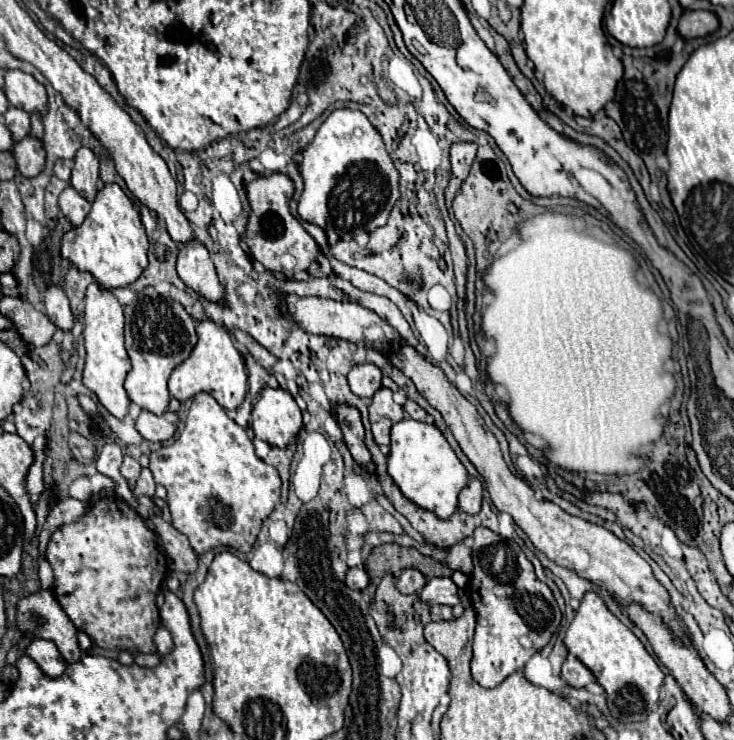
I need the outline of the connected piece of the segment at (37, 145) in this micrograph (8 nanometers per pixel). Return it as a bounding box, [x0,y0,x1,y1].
[12,137,46,177]

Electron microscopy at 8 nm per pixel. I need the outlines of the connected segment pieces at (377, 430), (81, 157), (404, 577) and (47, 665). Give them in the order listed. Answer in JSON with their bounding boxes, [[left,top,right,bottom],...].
[[370,389,404,445],[70,149,98,201],[396,569,426,595],[26,639,66,677]]

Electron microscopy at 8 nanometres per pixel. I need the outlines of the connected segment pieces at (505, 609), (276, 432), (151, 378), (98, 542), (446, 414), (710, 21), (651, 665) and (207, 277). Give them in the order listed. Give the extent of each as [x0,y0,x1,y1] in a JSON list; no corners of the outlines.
[[466,527,560,687],[250,387,302,449],[124,287,198,415],[46,495,170,653],[382,341,690,643],[678,11,718,39],[564,593,664,723],[176,239,226,303]]

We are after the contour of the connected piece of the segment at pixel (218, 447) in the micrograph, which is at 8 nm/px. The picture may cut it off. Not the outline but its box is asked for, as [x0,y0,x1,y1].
[150,393,282,555]

